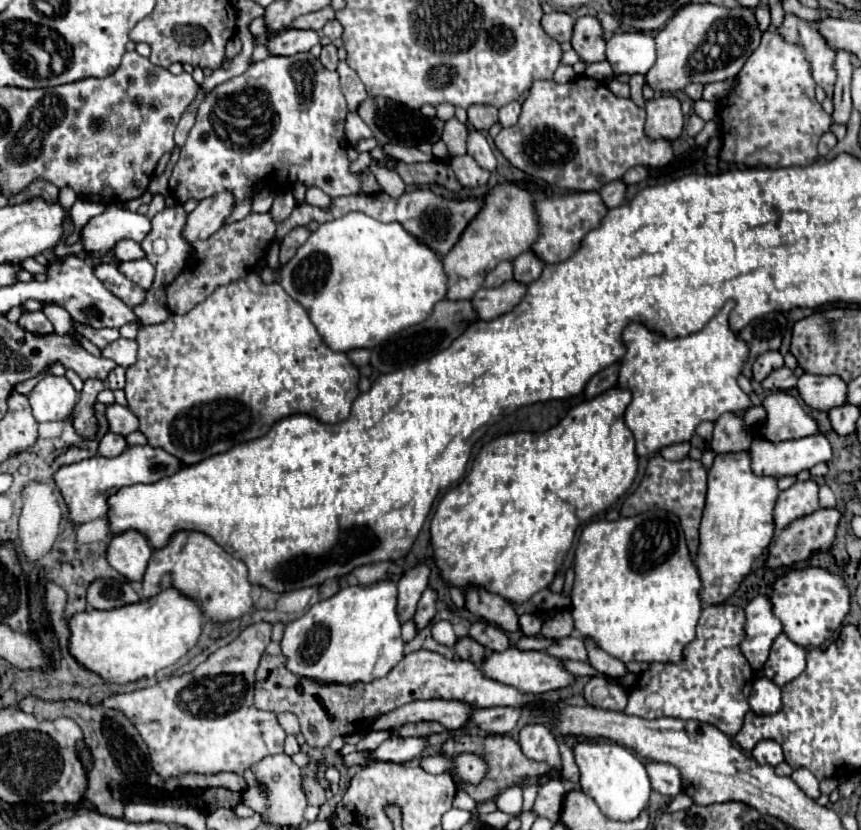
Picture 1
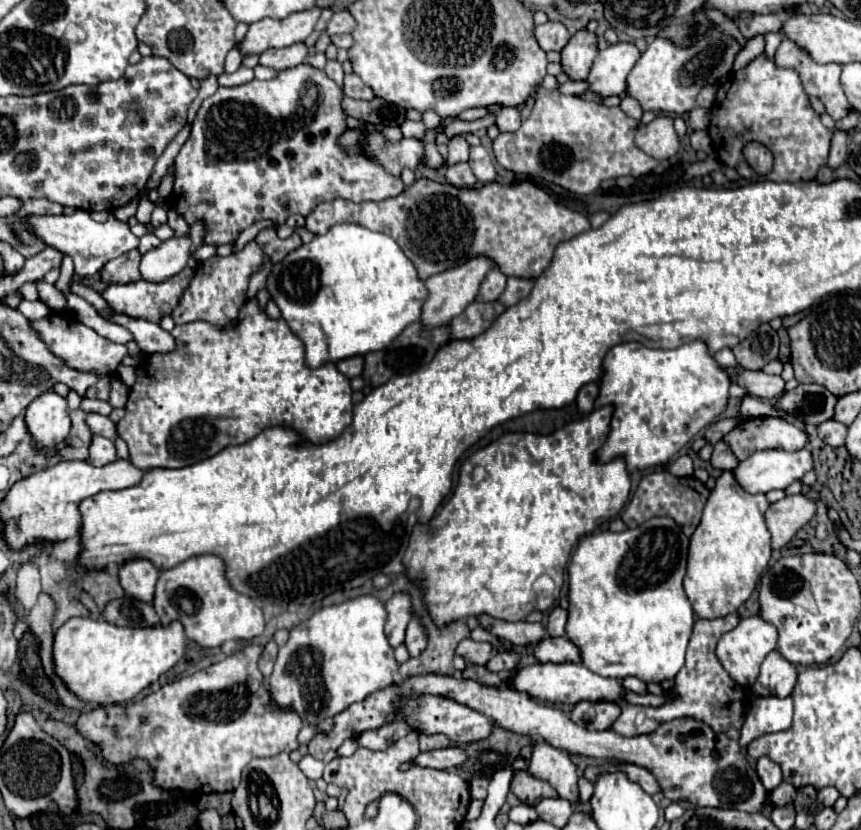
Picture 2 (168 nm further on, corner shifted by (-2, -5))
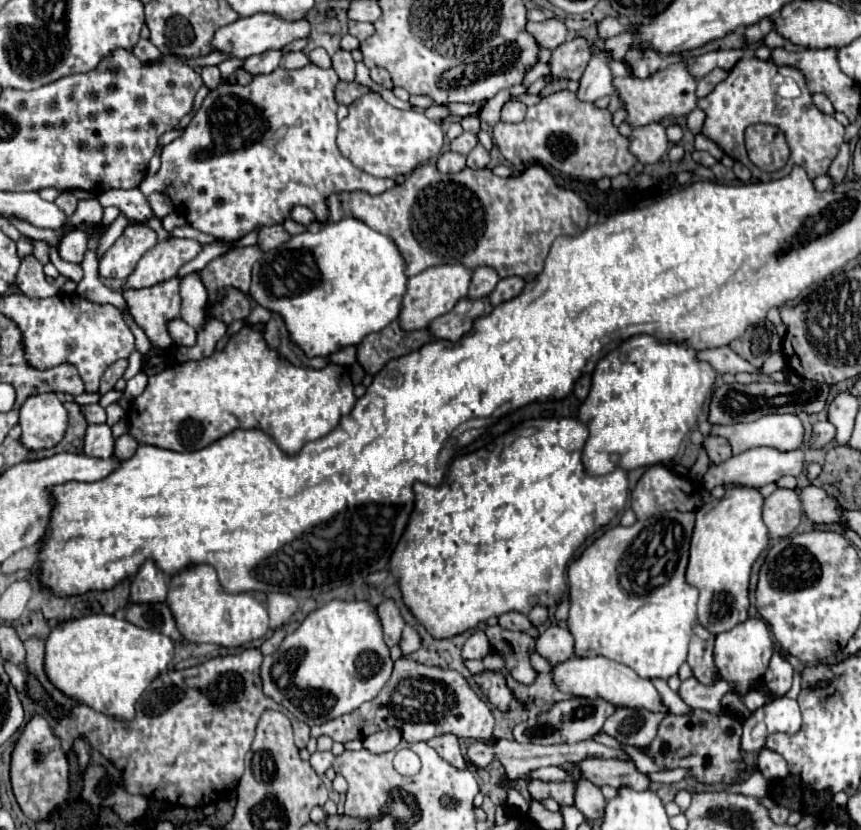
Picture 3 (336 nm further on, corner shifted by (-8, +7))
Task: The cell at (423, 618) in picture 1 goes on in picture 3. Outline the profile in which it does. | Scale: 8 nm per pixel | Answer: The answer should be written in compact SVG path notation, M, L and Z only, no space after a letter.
M405 625L405 629L403 629L403 637L401 637L401 643L399 643L403 655L405 655L405 657L411 655L415 649L419 649L419 645L421 645L421 639L419 639L417 631L415 631L413 627Z

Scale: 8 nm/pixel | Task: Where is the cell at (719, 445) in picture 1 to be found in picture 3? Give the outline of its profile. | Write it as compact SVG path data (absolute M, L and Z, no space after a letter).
M705 437L701 447L707 451L709 459L717 465L717 463L723 463L731 457L731 447L729 447L729 441L725 437Z

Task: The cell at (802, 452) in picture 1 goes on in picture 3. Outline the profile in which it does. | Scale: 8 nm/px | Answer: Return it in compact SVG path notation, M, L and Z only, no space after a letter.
M757 447L757 449L749 449L741 455L733 455L731 459L719 463L719 465L711 465L709 471L703 477L703 487L705 489L713 489L717 485L743 485L743 487L763 487L767 483L775 483L779 477L783 475L793 475L797 477L803 471L805 459L803 459L803 451L795 449L789 453L781 453L777 449L769 449L769 447Z

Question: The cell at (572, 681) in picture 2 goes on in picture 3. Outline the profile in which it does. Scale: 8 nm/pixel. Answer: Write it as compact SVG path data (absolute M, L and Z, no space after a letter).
M571 657L553 669L553 677L561 691L577 695L577 697L587 697L587 699L599 697L599 699L611 701L611 705L615 705L615 707L647 709L653 713L669 713L669 709L661 701L661 695L657 693L655 685L649 679L641 679L627 665L621 665L607 657Z

